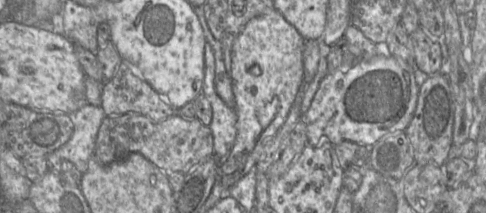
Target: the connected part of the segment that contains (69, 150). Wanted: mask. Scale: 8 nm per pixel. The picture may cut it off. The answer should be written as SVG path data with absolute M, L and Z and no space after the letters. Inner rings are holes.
M85 103L71 114L74 125L71 138L54 153L61 159L69 160L84 173L94 155L97 134L105 115L101 106Z

